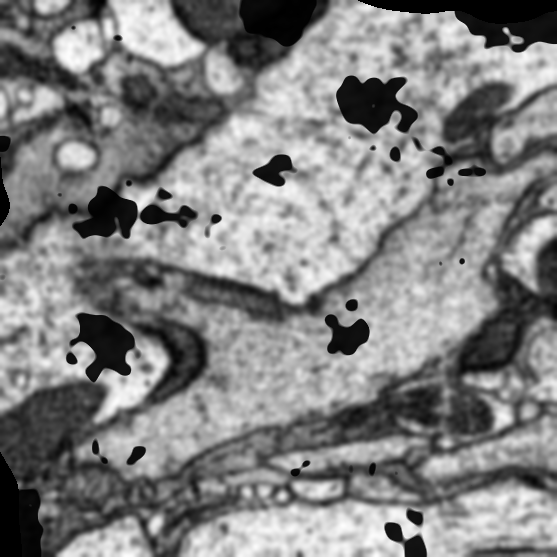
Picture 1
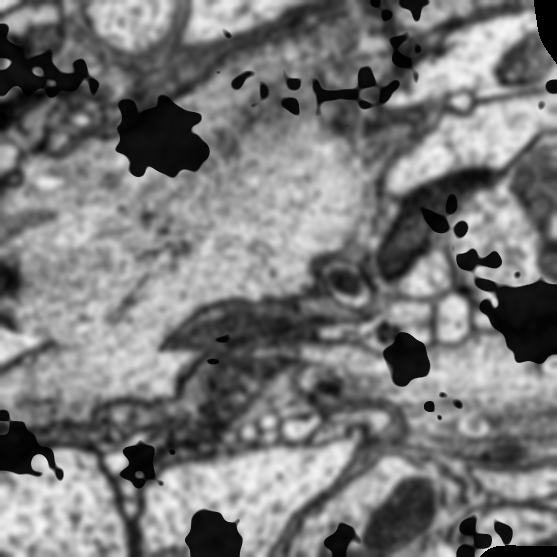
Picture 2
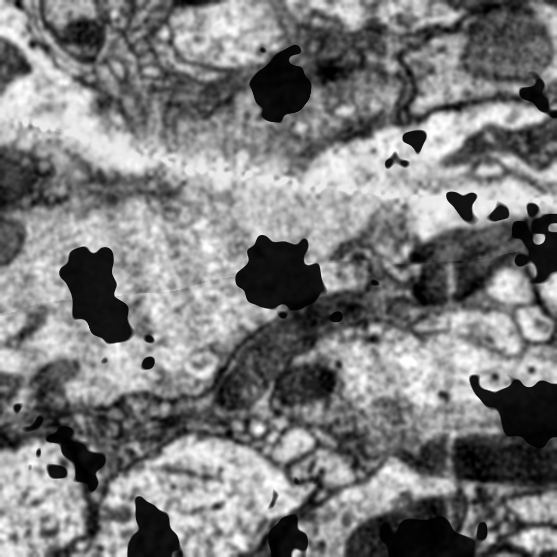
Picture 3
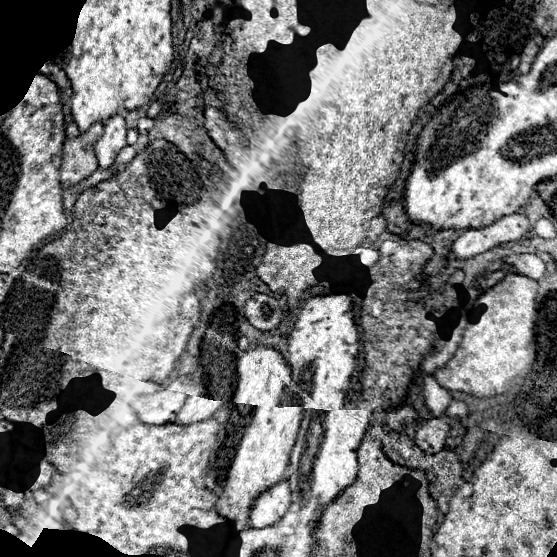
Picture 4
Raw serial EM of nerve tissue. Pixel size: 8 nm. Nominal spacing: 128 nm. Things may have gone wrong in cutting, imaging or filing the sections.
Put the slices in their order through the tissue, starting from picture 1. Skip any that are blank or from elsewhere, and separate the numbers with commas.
1, 2, 3, 4

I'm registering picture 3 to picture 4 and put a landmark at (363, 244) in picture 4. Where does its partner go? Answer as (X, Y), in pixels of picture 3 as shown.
(227, 199)

